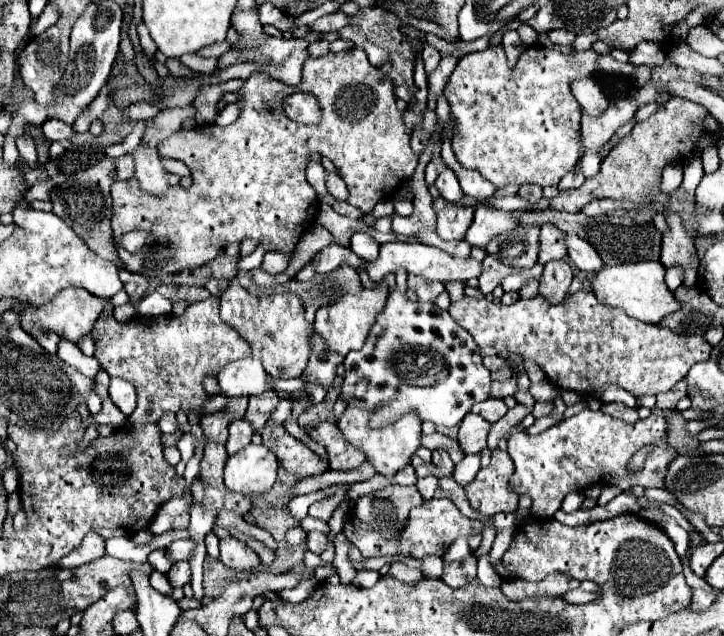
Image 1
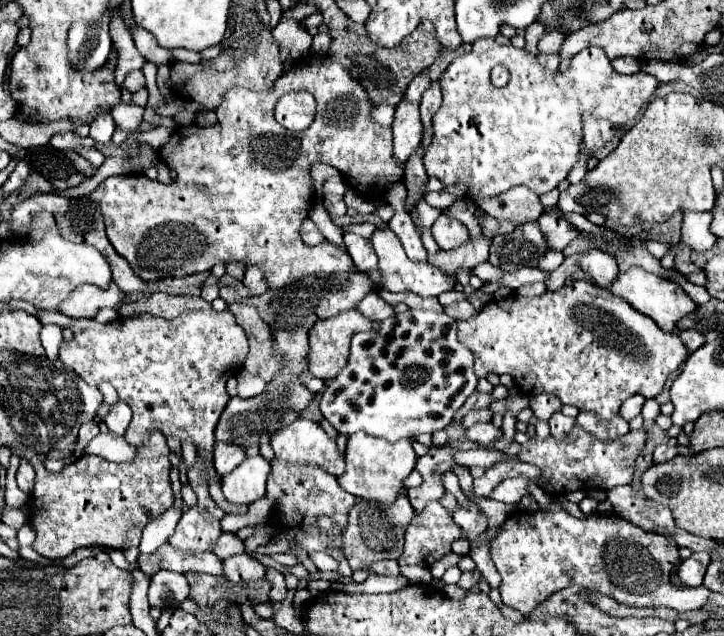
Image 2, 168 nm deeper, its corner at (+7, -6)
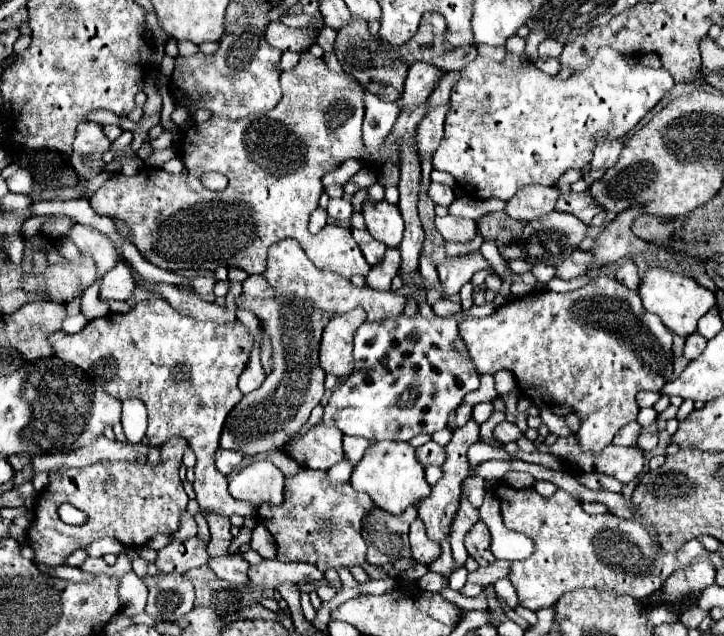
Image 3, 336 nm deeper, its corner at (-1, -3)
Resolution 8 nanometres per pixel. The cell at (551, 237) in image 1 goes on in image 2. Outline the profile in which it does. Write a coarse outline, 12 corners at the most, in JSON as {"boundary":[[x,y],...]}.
{"boundary":[[545,211],[539,225],[549,249],[565,249],[579,231],[557,213]]}

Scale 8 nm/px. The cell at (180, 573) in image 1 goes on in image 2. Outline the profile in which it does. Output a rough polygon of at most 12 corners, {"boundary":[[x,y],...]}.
{"boundary":[[159,571],[151,577],[149,605],[177,611],[189,597],[185,575]]}

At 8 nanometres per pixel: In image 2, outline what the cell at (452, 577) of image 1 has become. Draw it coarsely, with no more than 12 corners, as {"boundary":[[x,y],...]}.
{"boundary":[[477,569],[461,573],[459,585],[471,589],[481,581]]}

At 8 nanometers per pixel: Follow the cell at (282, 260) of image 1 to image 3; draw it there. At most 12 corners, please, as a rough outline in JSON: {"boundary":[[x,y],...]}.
{"boundary":[[249,276],[243,294],[253,298],[273,296],[273,288],[263,276]]}

